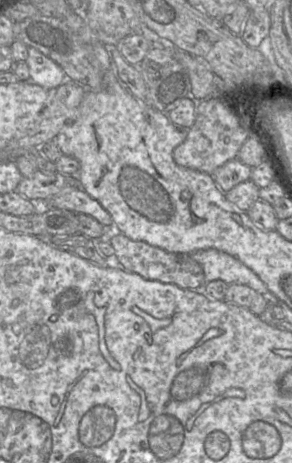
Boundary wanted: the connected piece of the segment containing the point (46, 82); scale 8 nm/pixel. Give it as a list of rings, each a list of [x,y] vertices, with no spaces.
[[[28,47],[30,81],[47,90],[54,90],[67,80],[63,69],[34,47]]]

